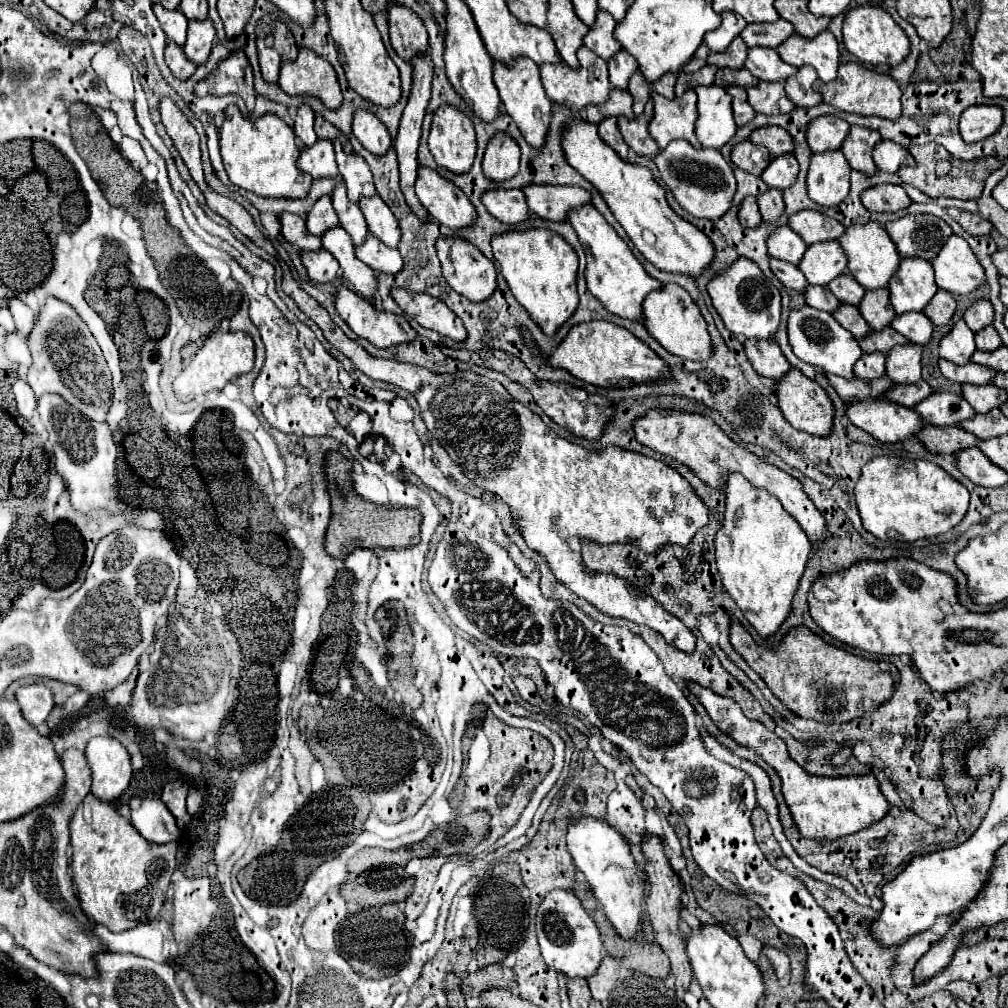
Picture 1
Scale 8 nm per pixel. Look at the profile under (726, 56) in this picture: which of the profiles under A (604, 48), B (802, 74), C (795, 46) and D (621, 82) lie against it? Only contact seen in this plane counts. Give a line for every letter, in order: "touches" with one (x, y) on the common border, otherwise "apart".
A: apart
B: apart
C: apart
D: apart

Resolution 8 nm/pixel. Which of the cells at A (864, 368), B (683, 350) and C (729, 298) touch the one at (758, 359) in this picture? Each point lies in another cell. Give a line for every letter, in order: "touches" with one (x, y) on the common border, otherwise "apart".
A: apart
B: apart
C: touches (758, 340)

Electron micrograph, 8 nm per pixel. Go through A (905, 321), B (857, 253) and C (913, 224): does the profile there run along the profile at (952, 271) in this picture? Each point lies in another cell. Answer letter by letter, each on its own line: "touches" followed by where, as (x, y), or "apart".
A: apart
B: apart
C: touches (941, 247)

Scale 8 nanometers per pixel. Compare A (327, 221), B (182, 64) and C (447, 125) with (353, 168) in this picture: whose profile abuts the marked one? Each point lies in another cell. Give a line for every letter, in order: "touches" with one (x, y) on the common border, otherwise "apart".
A: apart
B: apart
C: apart

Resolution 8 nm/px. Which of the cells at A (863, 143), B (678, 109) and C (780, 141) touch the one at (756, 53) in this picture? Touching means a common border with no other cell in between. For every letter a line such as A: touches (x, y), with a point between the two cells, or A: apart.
A: apart
B: apart
C: apart

